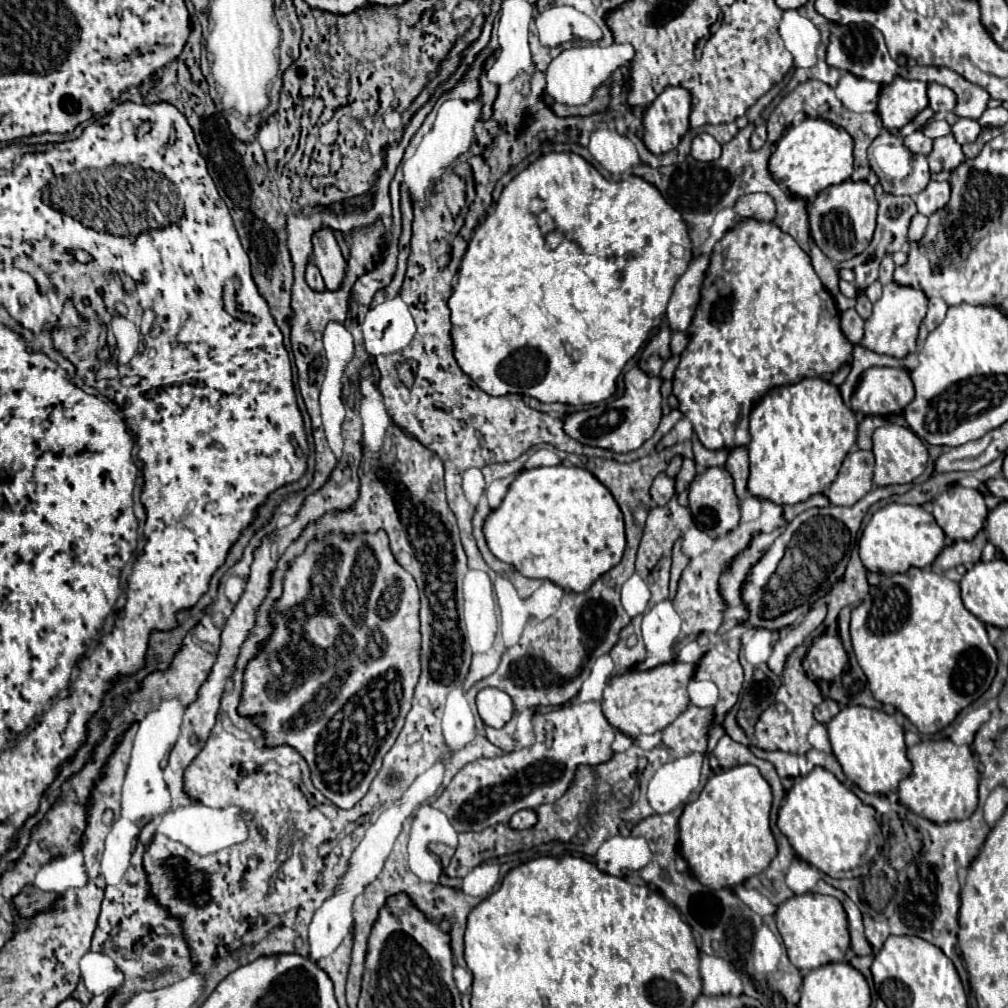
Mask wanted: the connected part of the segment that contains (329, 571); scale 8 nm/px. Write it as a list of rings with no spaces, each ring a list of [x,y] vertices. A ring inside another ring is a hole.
[[[384,531],[358,535],[354,539],[344,539],[340,535],[328,535],[328,537],[324,537],[324,543],[310,543],[306,553],[300,555],[292,563],[292,567],[288,569],[286,583],[284,583],[284,595],[272,611],[272,619],[276,623],[274,635],[272,635],[268,647],[254,661],[250,661],[246,671],[244,671],[244,693],[242,693],[242,703],[240,703],[238,711],[242,715],[250,715],[250,717],[264,713],[264,721],[260,725],[266,731],[264,737],[266,737],[268,745],[290,745],[290,747],[294,747],[306,759],[310,773],[312,773],[314,787],[318,791],[322,791],[322,795],[326,799],[330,799],[340,809],[352,809],[358,801],[362,801],[372,779],[380,771],[382,757],[394,745],[394,741],[396,741],[396,737],[404,725],[406,713],[410,711],[414,685],[416,685],[418,675],[420,675],[418,609],[420,609],[418,585],[416,585],[414,577],[396,563],[394,555],[388,547],[388,537]]]

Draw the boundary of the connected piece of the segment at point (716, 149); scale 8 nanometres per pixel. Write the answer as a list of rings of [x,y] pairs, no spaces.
[[[700,133],[692,141],[692,157],[696,161],[716,161],[720,157],[720,143],[710,133]]]

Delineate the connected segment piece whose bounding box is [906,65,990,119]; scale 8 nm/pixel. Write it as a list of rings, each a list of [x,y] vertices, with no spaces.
[[[912,67],[912,69],[906,69],[906,77],[908,79],[922,79],[926,83],[942,83],[946,87],[950,87],[956,95],[958,95],[958,105],[956,105],[956,115],[958,117],[970,117],[970,119],[978,119],[984,109],[986,109],[986,103],[990,99],[990,95],[966,81],[964,77],[960,77],[958,73],[946,69],[946,67]]]

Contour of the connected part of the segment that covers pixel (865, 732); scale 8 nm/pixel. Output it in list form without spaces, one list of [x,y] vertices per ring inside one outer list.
[[[862,705],[842,709],[828,725],[832,753],[842,765],[844,775],[866,793],[890,793],[896,791],[900,779],[912,771],[912,763],[906,757],[904,729],[896,717]]]

